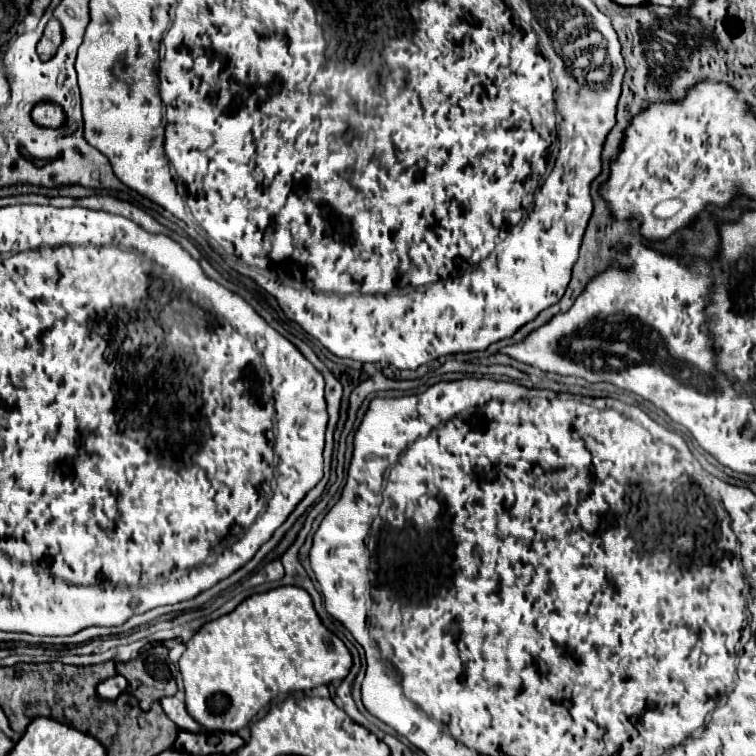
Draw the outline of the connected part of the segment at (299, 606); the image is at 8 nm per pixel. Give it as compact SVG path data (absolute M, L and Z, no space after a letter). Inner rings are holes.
M296 585L250 595L232 613L200 627L180 657L190 715L210 731L228 733L246 727L276 695L342 681L350 667L350 651L322 625L310 595Z

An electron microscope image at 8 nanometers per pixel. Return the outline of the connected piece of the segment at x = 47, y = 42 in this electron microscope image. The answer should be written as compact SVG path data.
M56 19L56 21L48 21L44 35L42 35L42 39L38 41L38 45L36 45L36 51L38 51L40 61L52 59L52 57L56 55L58 47L60 47L62 39L64 39L64 37L62 37L62 25L60 25L60 21L58 21L58 19Z

